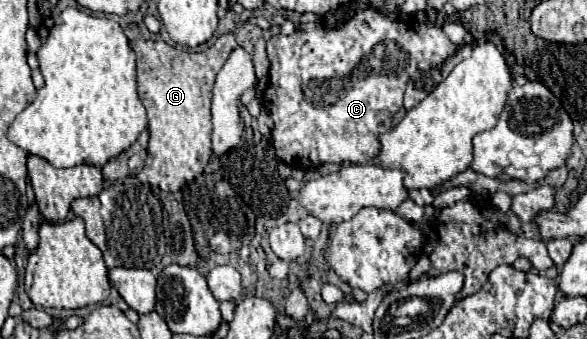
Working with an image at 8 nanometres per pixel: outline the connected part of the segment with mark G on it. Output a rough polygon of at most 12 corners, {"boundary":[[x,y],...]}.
{"boundary":[[134,40],[150,120],[140,182],[166,192],[210,160],[210,98],[238,46]]}

